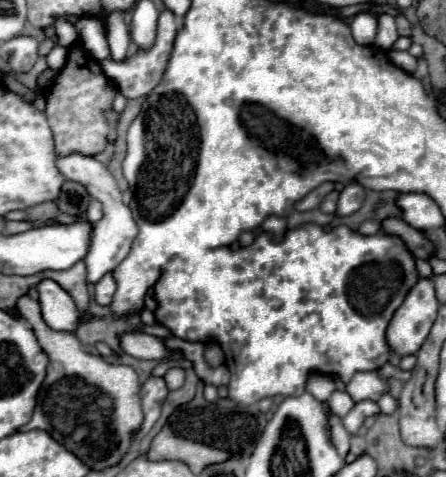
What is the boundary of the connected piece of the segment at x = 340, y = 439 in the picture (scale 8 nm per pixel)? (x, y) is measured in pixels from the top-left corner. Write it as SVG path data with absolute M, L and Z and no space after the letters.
M330 414L330 416L328 416L328 422L330 422L332 442L334 442L336 450L338 450L338 454L344 458L346 452L348 452L348 448L350 448L350 442L348 442L348 440L350 440L350 434L344 430L342 420L340 420L336 414Z

